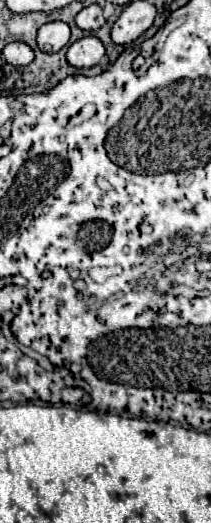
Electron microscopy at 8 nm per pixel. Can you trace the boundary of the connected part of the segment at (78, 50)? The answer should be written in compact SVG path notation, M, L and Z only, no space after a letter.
M85 36L73 42L71 48L67 50L67 62L73 68L93 68L101 62L103 56L105 56L105 48L95 36Z

